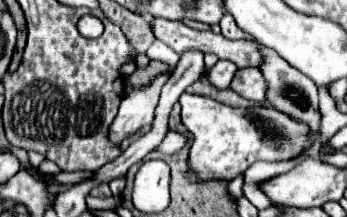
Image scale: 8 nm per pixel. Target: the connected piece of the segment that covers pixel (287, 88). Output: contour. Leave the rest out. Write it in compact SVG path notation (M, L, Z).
M260 45L260 49L264 53L264 65L262 65L260 71L264 73L264 79L268 83L268 97L266 97L266 101L270 101L276 109L286 111L292 117L308 123L310 129L314 129L316 133L320 133L320 111L318 111L318 89L316 89L316 85L306 75L302 75L298 69L290 67L272 49L266 49L262 45Z

